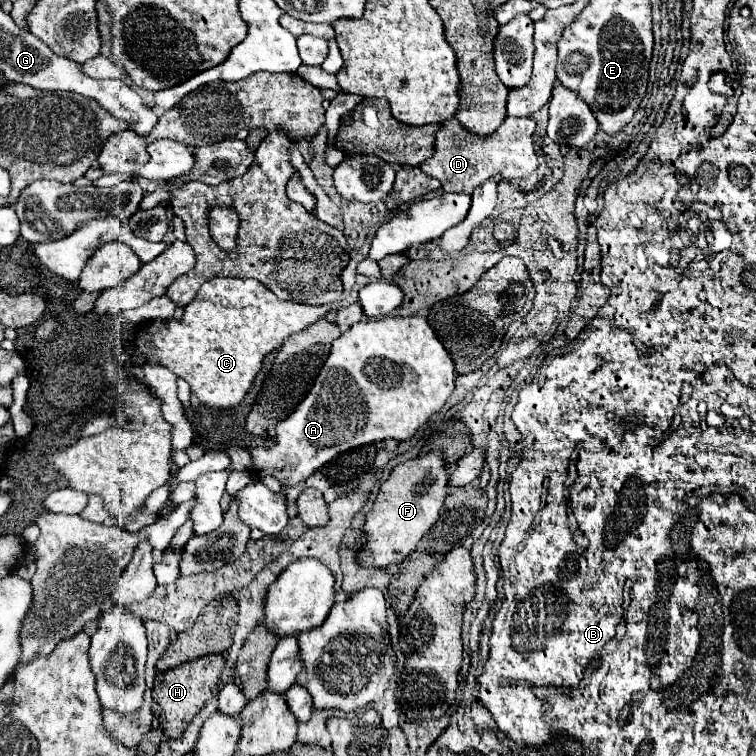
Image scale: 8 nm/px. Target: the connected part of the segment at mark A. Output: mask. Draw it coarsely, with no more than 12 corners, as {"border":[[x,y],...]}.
{"border":[[424,316],[358,322],[254,472],[282,486],[408,440],[454,362]]}

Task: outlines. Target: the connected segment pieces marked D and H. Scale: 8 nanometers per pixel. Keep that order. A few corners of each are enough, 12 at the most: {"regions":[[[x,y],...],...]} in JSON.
{"regions":[[[512,118],[486,136],[442,122],[420,164],[444,192],[538,168],[536,120]],[[204,658],[156,674],[156,718],[182,734],[226,662]]]}

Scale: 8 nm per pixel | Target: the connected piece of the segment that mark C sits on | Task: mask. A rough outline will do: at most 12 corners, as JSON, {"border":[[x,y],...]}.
{"border":[[212,278],[136,348],[204,406],[242,402],[284,338],[330,306]]}

